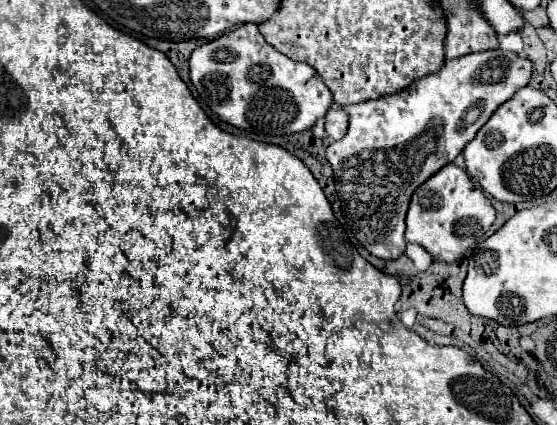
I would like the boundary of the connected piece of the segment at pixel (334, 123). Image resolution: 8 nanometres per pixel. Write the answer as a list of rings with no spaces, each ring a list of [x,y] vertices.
[[[331,107],[327,113],[327,123],[325,123],[325,131],[329,135],[329,139],[339,141],[347,135],[347,127],[349,127],[349,117],[341,107]]]

